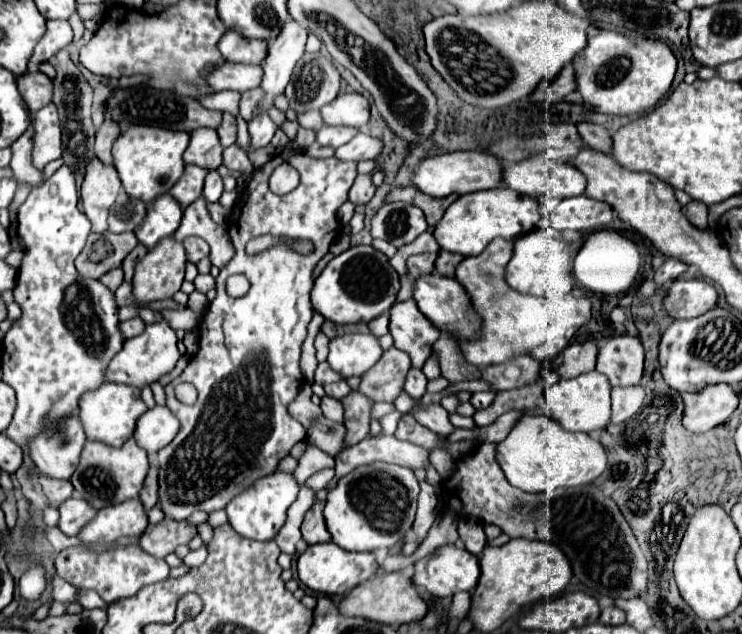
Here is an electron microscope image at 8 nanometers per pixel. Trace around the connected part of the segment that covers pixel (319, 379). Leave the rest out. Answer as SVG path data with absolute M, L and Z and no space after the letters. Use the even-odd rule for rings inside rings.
M319 363L317 371L315 371L315 383L327 385L327 383L335 383L335 381L339 381L339 377L333 373L333 369L327 363Z

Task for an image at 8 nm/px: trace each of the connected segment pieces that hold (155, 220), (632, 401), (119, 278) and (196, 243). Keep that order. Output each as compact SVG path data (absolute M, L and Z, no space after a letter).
M169 193L157 197L157 201L147 205L145 221L135 231L139 243L143 243L147 249L153 249L161 239L171 237L181 223L181 215L181 205L177 205Z
M635 385L633 389L613 389L611 399L613 399L613 415L611 423L623 423L631 419L643 405L645 391L641 385Z
M117 267L117 269L109 271L109 273L105 273L105 277L101 277L101 283L103 283L107 289L117 291L117 287L123 283L123 269Z
M189 237L183 241L183 247L187 251L187 261L191 263L199 263L201 259L209 257L209 245L205 245L205 241L201 241L199 237Z

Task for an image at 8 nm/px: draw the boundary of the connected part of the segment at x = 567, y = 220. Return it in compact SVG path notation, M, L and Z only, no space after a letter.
M585 195L563 199L551 211L551 227L557 231L575 229L575 231L593 231L609 225L613 219L613 209L603 203L589 199Z

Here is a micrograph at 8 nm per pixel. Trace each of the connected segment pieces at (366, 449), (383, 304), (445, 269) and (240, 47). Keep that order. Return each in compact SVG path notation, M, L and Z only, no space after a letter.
M377 435L377 437L365 437L361 443L343 449L335 457L335 477L326 486L329 490L335 488L339 477L351 473L353 469L375 463L375 461L385 461L385 463L395 463L401 467L423 467L427 469L429 465L429 453L423 447L417 447L409 441L401 441L397 437L387 437L387 435Z
M357 245L349 247L327 263L327 267L313 285L311 305L333 323L369 323L395 303L397 291L399 277L389 265L389 259L373 247Z
M439 251L437 261L435 261L435 271L445 275L445 277L453 277L455 275L455 267L461 263L463 255L457 253L449 253L449 251Z
M227 31L221 37L217 47L225 61L245 63L245 65L259 65L267 53L265 41L245 41L245 37L241 37L239 33L233 33L233 31Z

